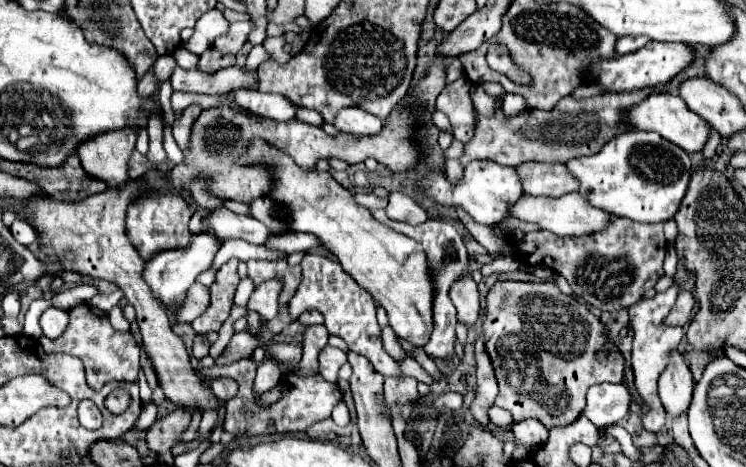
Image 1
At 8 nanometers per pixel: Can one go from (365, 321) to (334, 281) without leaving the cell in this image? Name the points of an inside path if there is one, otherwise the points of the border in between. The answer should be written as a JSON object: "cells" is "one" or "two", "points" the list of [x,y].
{"cells":"one","points":[[340,314],[347,300]]}

